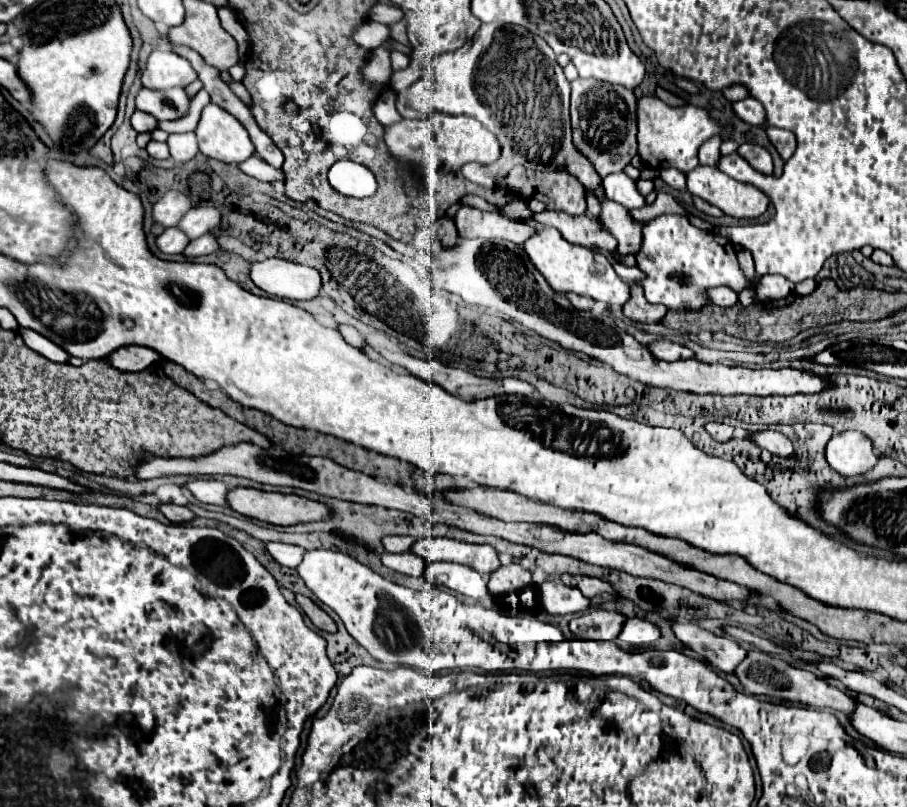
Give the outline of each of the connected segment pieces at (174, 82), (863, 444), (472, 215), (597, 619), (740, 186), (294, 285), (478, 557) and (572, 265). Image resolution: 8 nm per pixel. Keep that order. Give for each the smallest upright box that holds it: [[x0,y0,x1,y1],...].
[[142,48,198,90],[826,430,878,478],[454,206,536,246],[570,610,626,640],[686,166,770,220],[250,258,322,300],[410,538,500,574],[524,228,630,306]]

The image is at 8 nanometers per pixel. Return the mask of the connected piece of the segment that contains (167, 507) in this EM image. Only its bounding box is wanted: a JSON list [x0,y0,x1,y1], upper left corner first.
[158,504,194,524]

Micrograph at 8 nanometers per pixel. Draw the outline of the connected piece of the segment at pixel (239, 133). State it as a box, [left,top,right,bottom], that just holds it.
[196,104,254,164]

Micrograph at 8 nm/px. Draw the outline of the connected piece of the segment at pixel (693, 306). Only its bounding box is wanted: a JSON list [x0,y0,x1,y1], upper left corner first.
[636,214,758,312]

